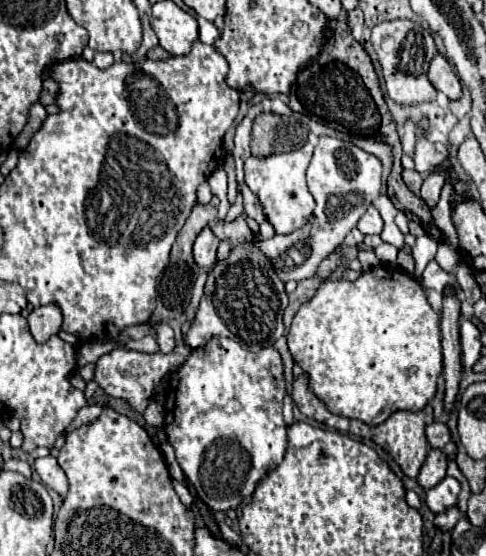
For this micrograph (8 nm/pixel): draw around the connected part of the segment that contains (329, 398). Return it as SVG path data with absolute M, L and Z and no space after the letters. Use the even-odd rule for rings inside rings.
M373 268L355 282L321 282L311 302L303 304L295 314L287 342L293 358L301 364L303 372L309 374L311 390L325 402L329 412L359 418L371 426L385 422L391 412L419 412L425 408L435 396L437 380L443 370L439 316L427 302L421 284L393 268Z

